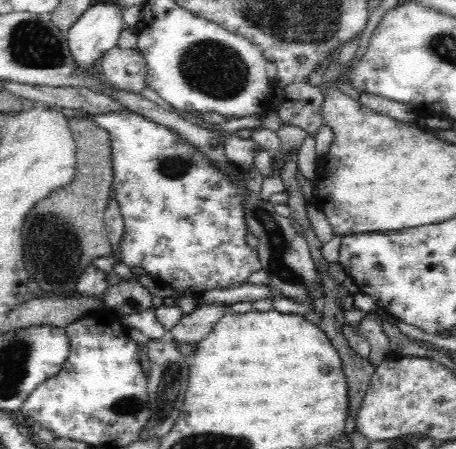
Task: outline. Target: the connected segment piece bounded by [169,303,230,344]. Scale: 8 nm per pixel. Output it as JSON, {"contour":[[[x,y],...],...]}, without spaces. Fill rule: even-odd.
{"contour":[[[222,303],[196,305],[194,310],[182,315],[180,320],[169,331],[174,340],[184,344],[196,344],[210,334],[218,318],[230,310]]]}

